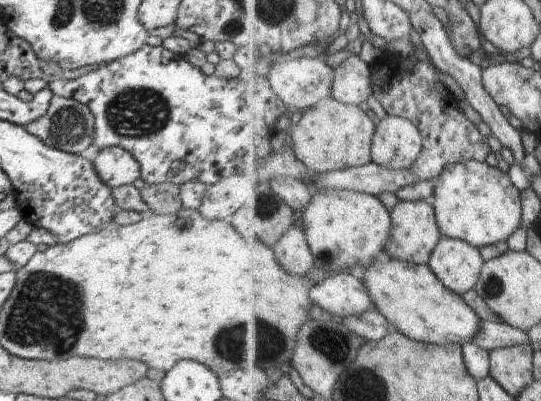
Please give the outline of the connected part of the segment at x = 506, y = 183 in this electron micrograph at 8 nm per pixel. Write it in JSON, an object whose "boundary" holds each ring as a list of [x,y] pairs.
{"boundary":[[[485,161],[458,163],[447,169],[438,182],[432,201],[438,210],[445,237],[463,239],[476,247],[494,246],[524,225],[524,192],[516,188],[508,172]]]}

